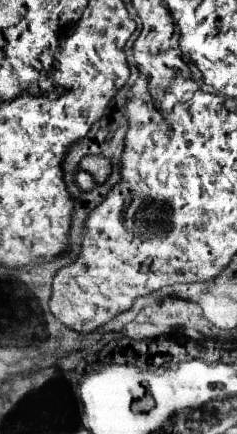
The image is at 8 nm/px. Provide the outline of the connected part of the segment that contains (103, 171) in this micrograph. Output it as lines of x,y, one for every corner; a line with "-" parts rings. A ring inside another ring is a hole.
85,156
79,162
79,168
85,170
87,174
91,174
97,184
103,184
111,174
111,160
103,158
103,156

